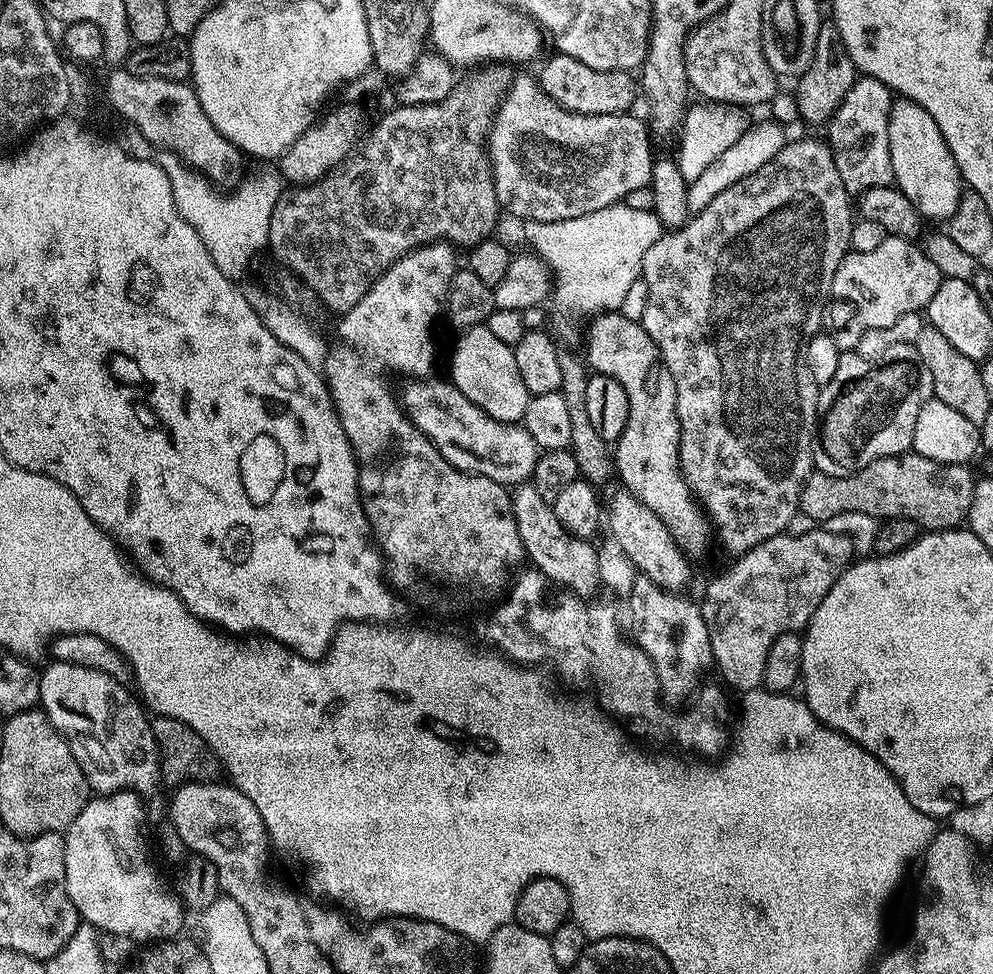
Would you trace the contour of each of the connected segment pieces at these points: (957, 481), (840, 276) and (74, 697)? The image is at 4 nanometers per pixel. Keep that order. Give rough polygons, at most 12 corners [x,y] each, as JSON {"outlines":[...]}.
{"outlines":[[[909,450],[850,476],[813,471],[799,511],[906,518],[942,532],[967,521],[968,464]],[[890,236],[849,251],[822,324],[841,350],[923,313],[942,279]],[[40,672],[39,707],[96,794],[154,791],[141,701],[105,672]]]}

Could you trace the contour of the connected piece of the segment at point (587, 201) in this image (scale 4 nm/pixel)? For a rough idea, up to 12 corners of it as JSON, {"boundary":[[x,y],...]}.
{"boundary":[[507,85],[486,153],[501,209],[562,222],[652,182],[647,123]]}

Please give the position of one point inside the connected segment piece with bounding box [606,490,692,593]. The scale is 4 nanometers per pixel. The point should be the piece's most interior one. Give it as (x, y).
(651, 548)

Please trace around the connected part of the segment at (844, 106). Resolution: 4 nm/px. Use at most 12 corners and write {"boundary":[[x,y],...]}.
{"boundary":[[861,75],[826,125],[850,194],[893,183],[894,93]]}

